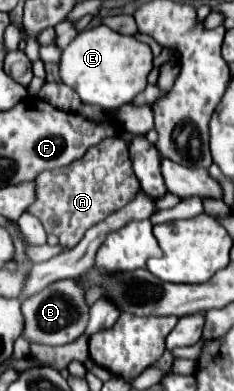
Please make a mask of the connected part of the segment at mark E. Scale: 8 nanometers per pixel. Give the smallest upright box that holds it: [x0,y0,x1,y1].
[60,25,154,111]

